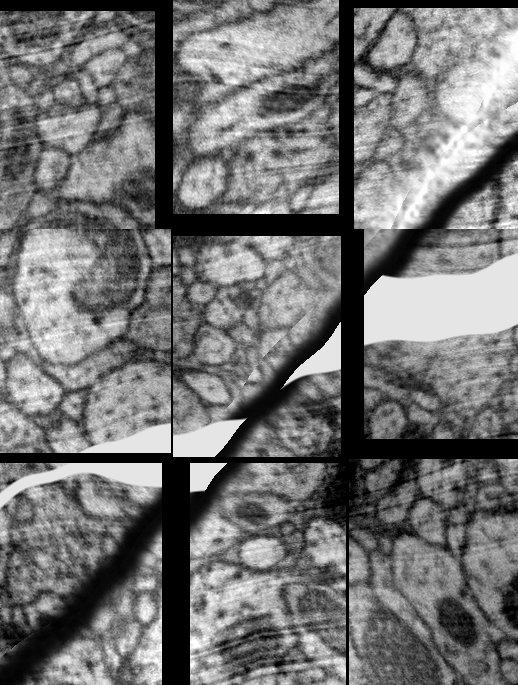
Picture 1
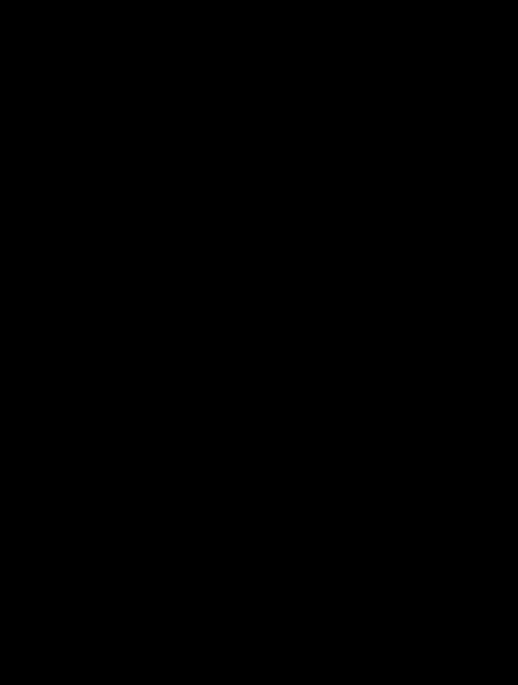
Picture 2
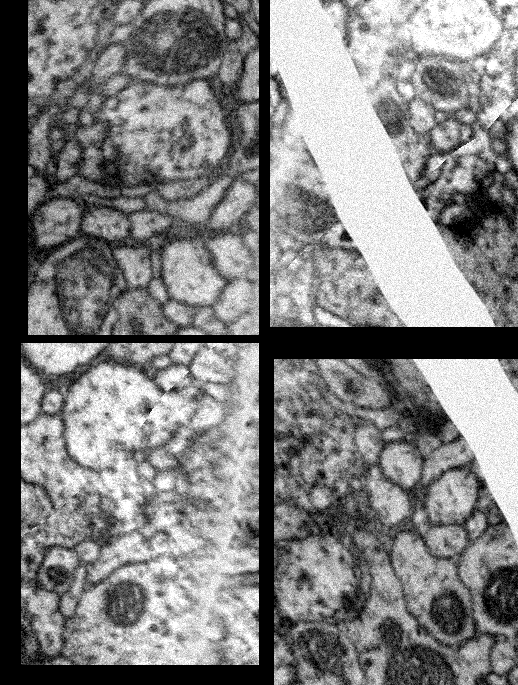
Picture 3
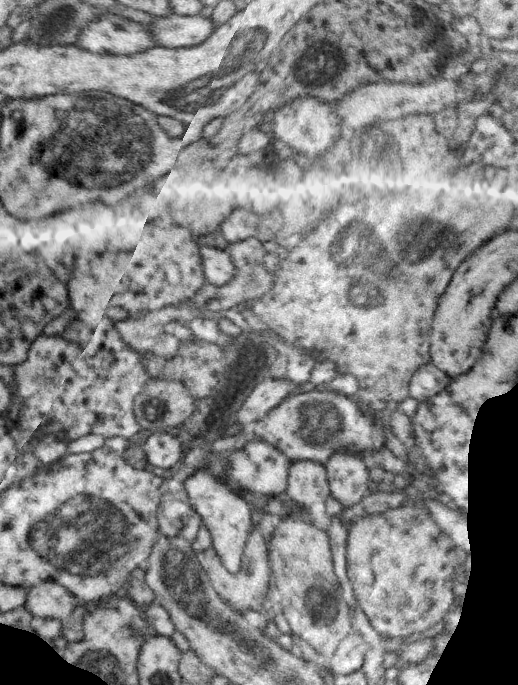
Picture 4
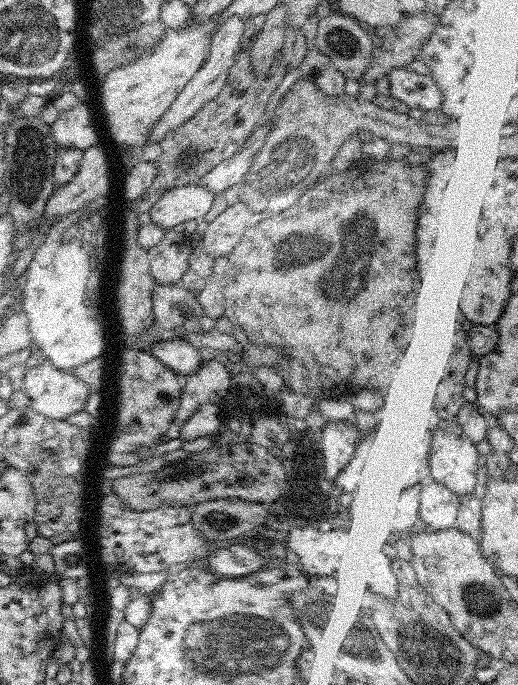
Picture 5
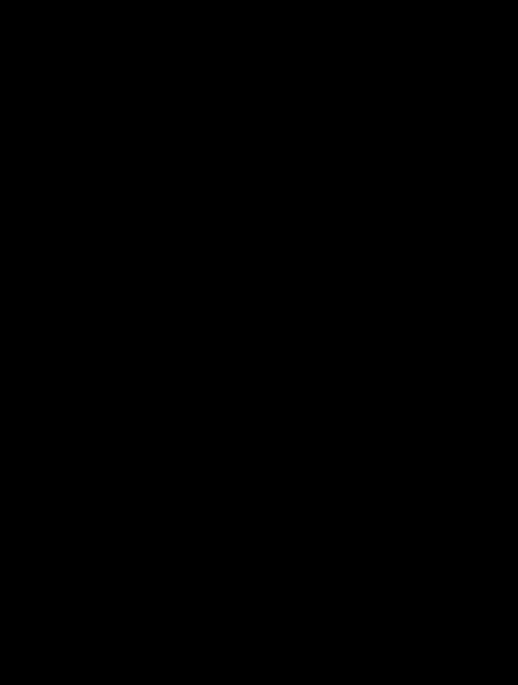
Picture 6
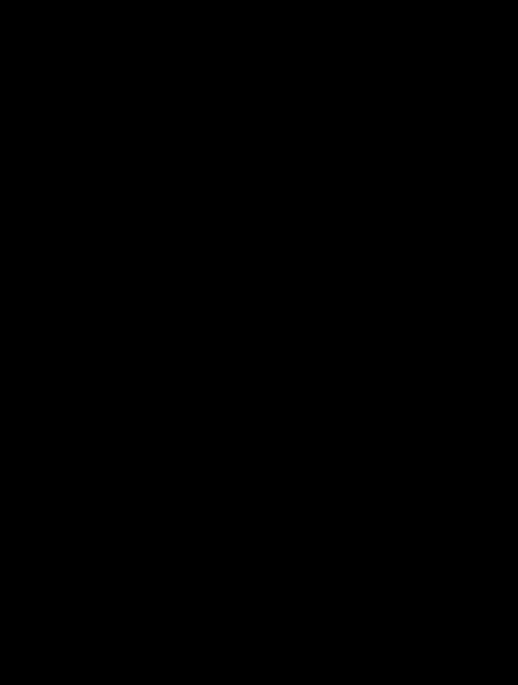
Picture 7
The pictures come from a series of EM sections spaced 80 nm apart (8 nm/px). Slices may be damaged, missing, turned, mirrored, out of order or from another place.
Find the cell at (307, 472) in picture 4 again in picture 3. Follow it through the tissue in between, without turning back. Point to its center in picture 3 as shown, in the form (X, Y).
(447, 541)

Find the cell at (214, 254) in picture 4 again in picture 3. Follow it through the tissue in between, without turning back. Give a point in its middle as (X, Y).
(205, 365)

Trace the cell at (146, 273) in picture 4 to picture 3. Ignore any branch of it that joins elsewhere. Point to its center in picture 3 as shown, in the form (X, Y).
(112, 418)

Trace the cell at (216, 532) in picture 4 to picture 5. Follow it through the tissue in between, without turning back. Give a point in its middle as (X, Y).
(337, 555)

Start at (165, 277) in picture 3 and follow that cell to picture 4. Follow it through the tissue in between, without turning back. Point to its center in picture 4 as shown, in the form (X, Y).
(307, 124)

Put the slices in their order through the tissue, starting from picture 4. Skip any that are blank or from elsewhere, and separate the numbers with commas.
4, 5, 1, 3

